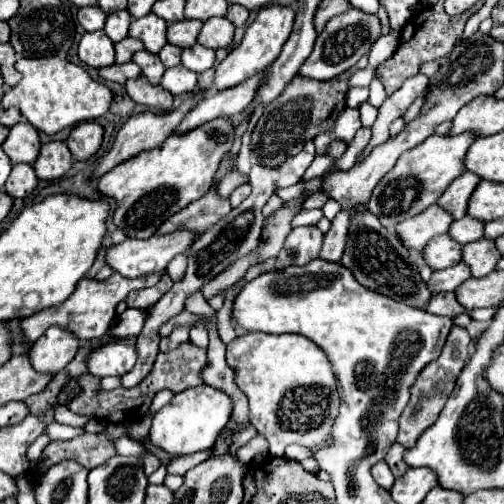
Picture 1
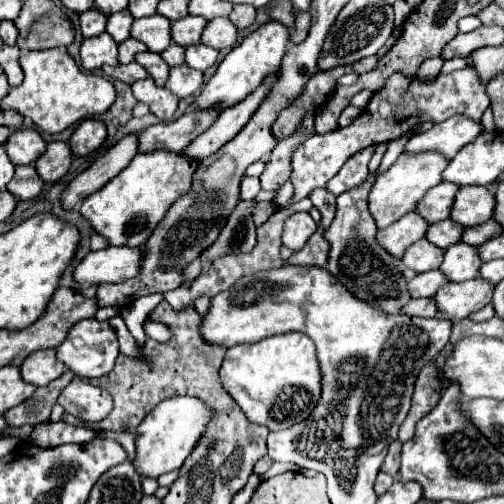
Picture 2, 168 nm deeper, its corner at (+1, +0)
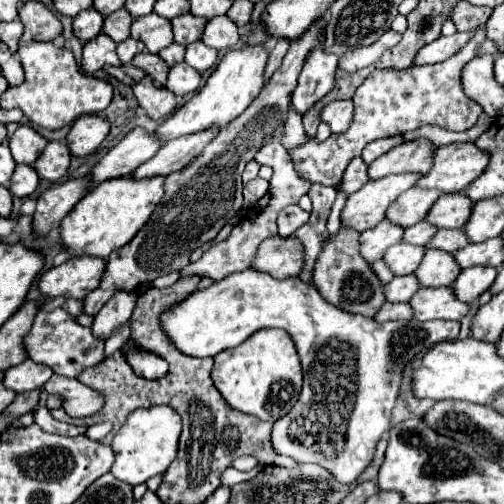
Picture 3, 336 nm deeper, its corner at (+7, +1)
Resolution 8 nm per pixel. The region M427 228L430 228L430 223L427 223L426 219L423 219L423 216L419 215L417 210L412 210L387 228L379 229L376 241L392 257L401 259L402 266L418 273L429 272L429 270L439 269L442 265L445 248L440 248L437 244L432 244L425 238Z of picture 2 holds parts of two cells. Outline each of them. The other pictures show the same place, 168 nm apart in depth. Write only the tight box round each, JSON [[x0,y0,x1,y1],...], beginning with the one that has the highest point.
[[376,210,430,259],[402,237,445,273]]

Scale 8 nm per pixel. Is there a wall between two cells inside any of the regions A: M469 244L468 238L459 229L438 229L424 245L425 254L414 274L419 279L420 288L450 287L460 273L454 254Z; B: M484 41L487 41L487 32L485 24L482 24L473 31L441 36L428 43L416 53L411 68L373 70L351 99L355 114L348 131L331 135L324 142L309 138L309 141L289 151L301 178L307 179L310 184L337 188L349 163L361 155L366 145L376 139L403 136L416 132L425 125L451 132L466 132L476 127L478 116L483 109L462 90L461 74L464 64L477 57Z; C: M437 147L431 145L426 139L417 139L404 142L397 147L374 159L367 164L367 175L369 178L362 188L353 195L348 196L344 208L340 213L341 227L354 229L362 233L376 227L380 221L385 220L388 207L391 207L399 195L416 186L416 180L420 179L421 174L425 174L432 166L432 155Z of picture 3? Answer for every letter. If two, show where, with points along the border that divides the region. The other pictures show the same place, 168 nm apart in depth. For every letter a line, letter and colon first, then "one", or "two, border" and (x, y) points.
A: two, border (425, 249), (440, 249), (453, 254)
B: two, border (473, 31), (471, 37), (447, 58), (433, 64), (412, 66)
C: two, border (420, 174), (414, 172), (393, 173), (369, 181)

